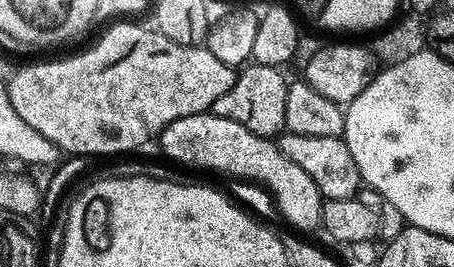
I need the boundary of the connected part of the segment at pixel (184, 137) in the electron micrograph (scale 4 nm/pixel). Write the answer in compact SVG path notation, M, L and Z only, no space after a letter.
M212 110L192 114L188 118L176 118L176 122L163 130L160 143L163 154L167 156L163 157L183 169L203 168L206 172L219 172L222 176L263 184L270 191L279 214L294 227L291 229L306 234L309 228L321 225L324 197L316 182L312 182L312 178L308 178L292 158L284 158L273 139L252 134L252 130L240 126L240 122L220 118Z

